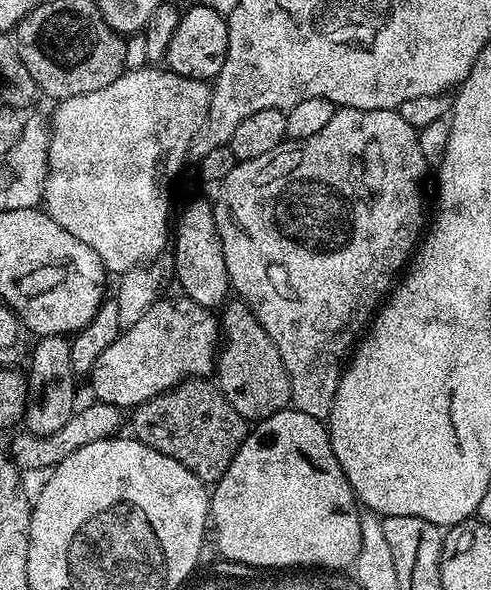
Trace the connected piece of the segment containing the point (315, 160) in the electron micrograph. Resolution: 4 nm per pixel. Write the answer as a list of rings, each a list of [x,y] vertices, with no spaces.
[[[350,106],[337,108],[334,109],[331,121],[320,132],[315,132],[315,136],[286,140],[263,156],[238,161],[237,166],[231,168],[231,172],[227,172],[227,176],[216,187],[217,198],[212,199],[213,215],[223,244],[223,260],[227,260],[229,285],[235,291],[236,297],[244,302],[259,320],[267,336],[271,336],[275,348],[279,348],[283,368],[287,368],[289,377],[292,409],[307,412],[307,416],[328,419],[337,381],[341,378],[343,363],[351,347],[366,329],[371,315],[380,307],[395,279],[402,273],[403,267],[410,261],[426,229],[427,210],[425,214],[425,194],[421,191],[421,185],[425,182],[427,163],[423,152],[419,152],[417,131],[411,124],[407,124],[407,120],[403,120],[403,116],[397,110],[360,110]]]

